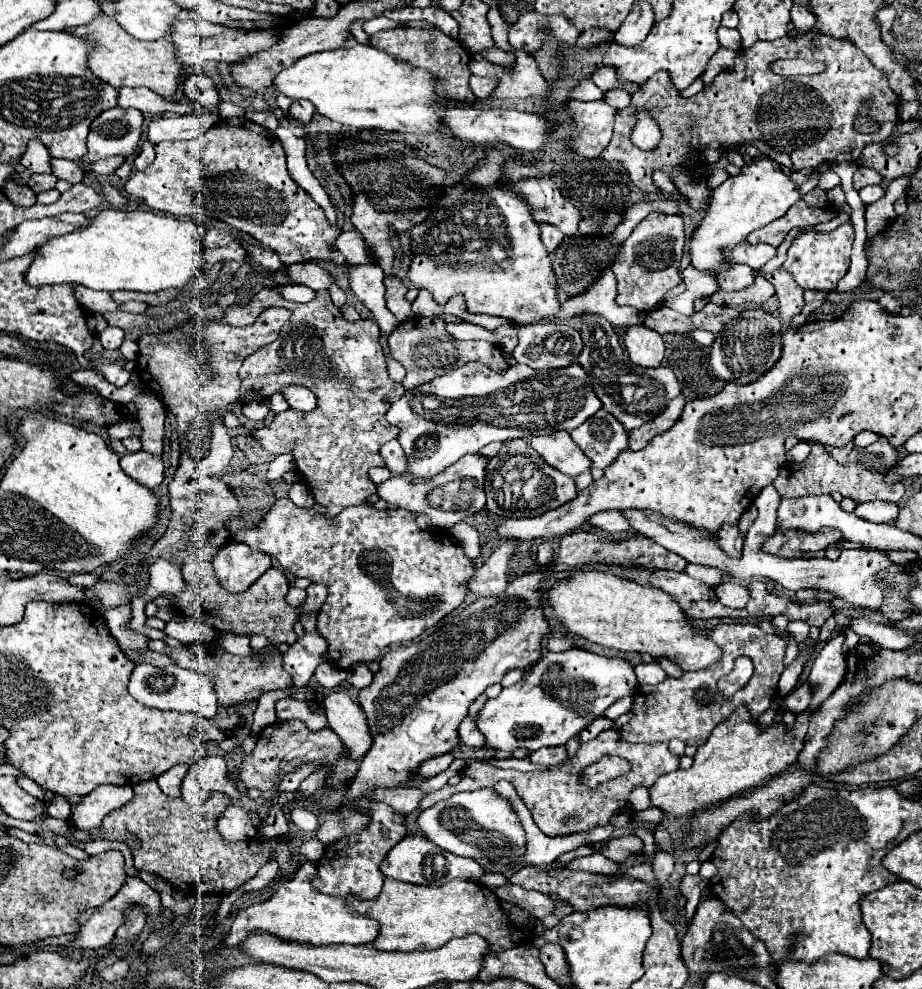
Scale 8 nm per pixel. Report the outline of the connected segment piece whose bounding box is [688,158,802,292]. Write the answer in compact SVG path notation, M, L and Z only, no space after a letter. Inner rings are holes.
M754 158L754 162L746 164L738 176L728 178L724 184L712 190L706 214L700 226L696 226L696 230L690 236L690 266L700 272L714 272L718 288L724 292L744 290L752 286L754 270L746 264L728 264L724 260L726 250L732 250L734 246L742 244L752 230L758 230L764 224L784 216L786 210L800 198L802 196L798 194L798 188L788 180L786 174L780 172L776 162L766 158Z

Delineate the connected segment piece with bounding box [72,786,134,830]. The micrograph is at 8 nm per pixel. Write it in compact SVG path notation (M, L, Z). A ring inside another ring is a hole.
M100 786L72 808L72 822L82 830L100 828L100 820L114 808L124 806L132 796L130 786Z

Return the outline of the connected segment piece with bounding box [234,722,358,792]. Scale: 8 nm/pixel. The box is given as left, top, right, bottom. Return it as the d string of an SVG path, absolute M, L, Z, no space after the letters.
M288 722L288 726L278 726L278 724L272 724L268 728L264 728L260 734L258 734L258 740L256 740L256 748L252 750L250 756L244 758L242 762L242 768L238 772L238 776L234 778L236 782L242 782L244 788L258 788L262 792L270 790L272 784L282 778L284 774L292 772L296 766L300 766L302 762L316 762L318 766L324 766L324 764L334 764L330 776L326 778L326 786L328 788L338 788L338 786L344 786L350 778L356 776L356 770L358 770L358 762L356 760L348 760L348 758L340 758L342 754L342 742L340 738L330 730L322 730L322 732L310 732L302 722Z

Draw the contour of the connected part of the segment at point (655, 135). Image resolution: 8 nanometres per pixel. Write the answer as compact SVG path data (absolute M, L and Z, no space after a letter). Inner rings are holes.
M640 110L638 122L636 122L634 132L632 132L632 142L642 150L650 150L658 144L660 136L662 134L660 134L660 128L656 126L656 122L644 110Z

